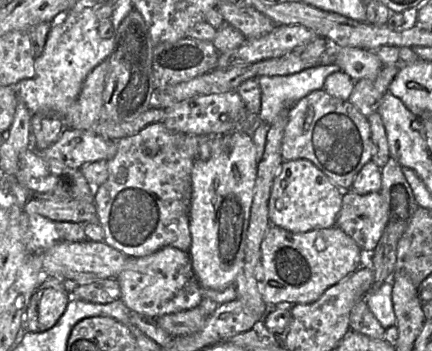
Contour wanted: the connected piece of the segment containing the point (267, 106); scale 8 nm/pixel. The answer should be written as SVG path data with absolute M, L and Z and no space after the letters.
M333 63L330 65L319 65L306 68L300 72L290 75L260 76L257 78L261 88L261 106L259 118L262 123L259 124L252 133L252 140L256 147L258 163L264 154L267 134L276 116L284 109L291 109L300 99L307 96L311 92L323 89L323 85L327 76L337 71L340 71L340 67Z

